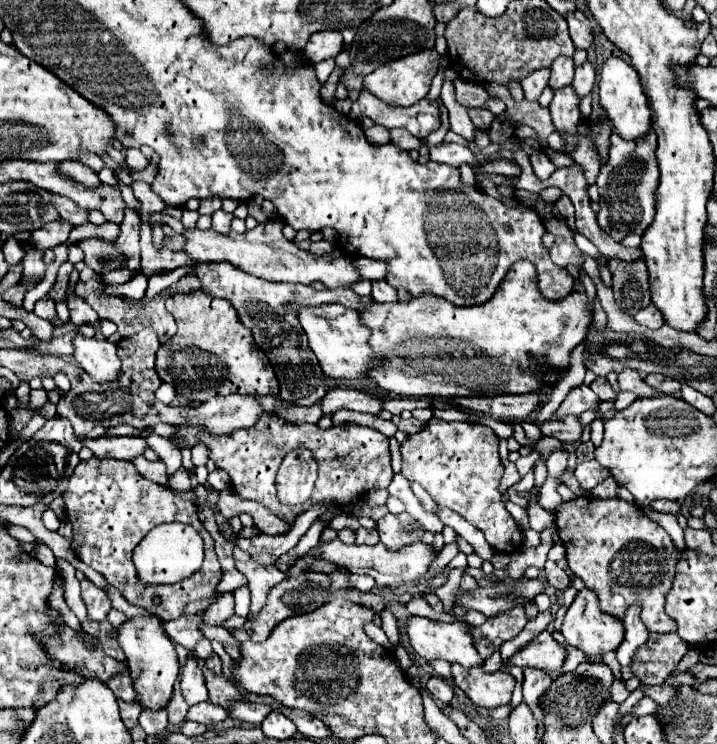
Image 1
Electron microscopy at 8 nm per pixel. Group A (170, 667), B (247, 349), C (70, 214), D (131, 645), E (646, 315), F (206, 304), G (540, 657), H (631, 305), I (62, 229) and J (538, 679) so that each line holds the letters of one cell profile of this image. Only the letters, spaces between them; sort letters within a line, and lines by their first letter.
A D
B F
C
E
G
H
I
J

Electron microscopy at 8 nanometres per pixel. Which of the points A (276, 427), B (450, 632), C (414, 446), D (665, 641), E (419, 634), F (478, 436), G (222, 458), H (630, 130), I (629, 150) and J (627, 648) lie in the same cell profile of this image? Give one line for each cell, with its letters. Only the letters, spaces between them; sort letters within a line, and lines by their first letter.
A G
B E
C F
D
H
I
J

